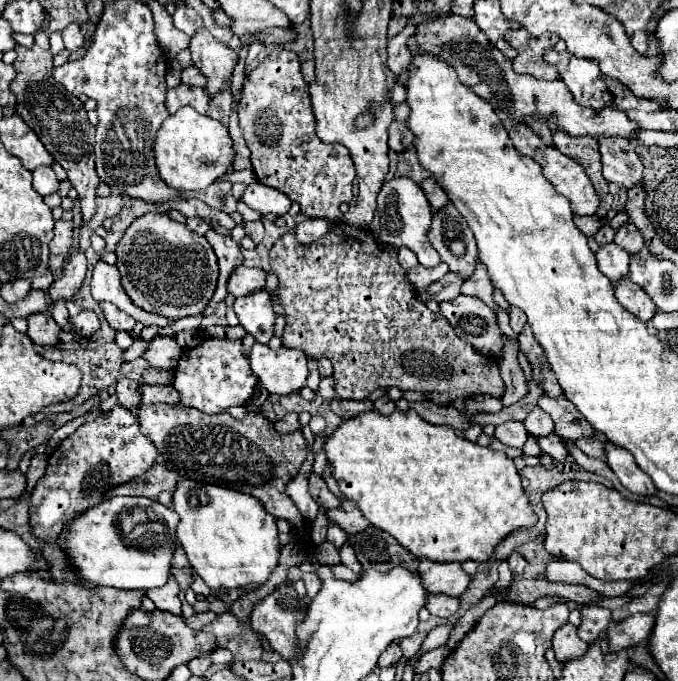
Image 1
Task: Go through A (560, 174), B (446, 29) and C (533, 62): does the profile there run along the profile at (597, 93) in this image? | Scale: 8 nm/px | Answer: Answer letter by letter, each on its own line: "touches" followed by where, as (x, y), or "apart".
A: apart
B: touches (576, 101)
C: touches (550, 64)

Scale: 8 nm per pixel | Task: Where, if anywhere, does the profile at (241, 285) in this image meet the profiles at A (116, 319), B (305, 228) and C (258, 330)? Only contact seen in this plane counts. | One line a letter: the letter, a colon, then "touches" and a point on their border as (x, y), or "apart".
A: apart
B: apart
C: touches (250, 293)

